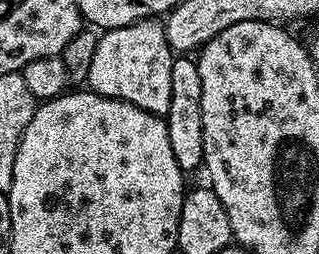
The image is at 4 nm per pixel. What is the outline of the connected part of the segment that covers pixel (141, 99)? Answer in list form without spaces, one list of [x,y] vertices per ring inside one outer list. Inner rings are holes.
[[[158,18],[142,19],[124,27],[113,27],[99,35],[97,53],[93,53],[93,65],[89,65],[85,83],[99,95],[132,103],[154,115],[166,116],[169,109],[169,92],[173,89],[173,84],[169,82],[172,58],[173,52],[165,37],[163,23]]]

